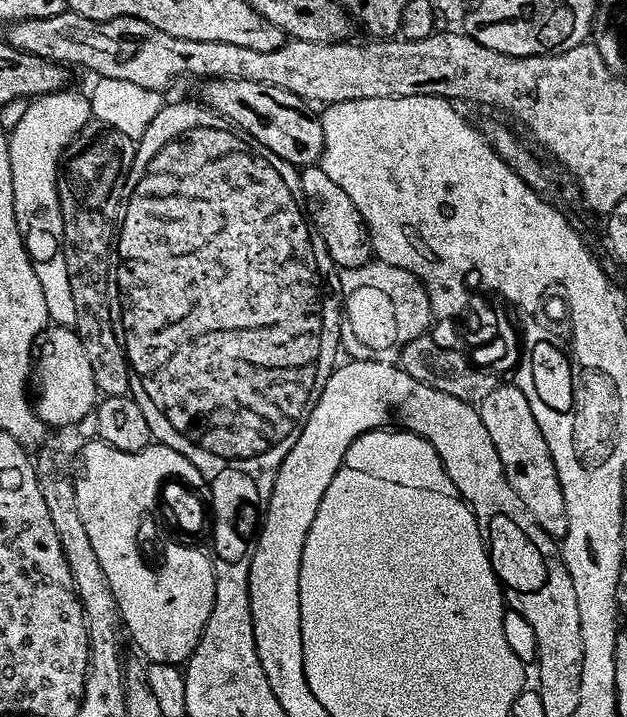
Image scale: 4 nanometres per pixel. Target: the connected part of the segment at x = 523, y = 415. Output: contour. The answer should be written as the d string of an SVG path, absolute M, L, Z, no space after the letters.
M497 383L496 388L490 390L486 398L482 398L478 411L482 426L486 426L486 431L490 434L490 442L494 442L494 450L498 450L506 478L528 515L540 531L548 533L549 537L563 538L568 533L568 519L562 486L558 482L546 438L542 438L542 430L538 430L538 422L534 422L530 402L526 402L526 394L522 394L515 383Z

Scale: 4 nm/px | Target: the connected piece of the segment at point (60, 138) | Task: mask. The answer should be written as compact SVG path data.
M63 88L59 92L31 99L26 113L9 131L8 139L16 225L34 266L34 274L42 285L49 321L56 326L72 326L76 323L74 294L70 294L70 274L66 274L62 251L64 223L60 213L60 199L56 193L58 165L62 153L77 139L81 129L93 117L89 97L85 93L82 95L69 90Z

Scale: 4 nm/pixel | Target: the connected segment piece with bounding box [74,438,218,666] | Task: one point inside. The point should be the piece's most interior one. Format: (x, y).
(164, 595)

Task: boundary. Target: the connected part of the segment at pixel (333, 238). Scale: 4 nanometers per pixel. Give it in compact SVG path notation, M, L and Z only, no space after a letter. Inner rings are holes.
M319 166L305 167L300 172L300 195L315 235L326 246L337 269L357 268L373 259L372 242L366 235L360 211L354 202L350 202L350 194L346 194L338 182L331 180L330 174L323 172Z

